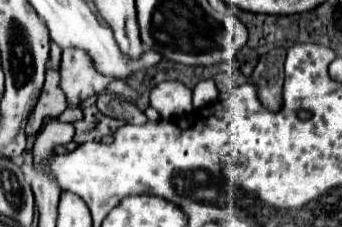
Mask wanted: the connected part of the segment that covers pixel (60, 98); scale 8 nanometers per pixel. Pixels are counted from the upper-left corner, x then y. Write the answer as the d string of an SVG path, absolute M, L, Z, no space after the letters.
M47 64L47 78L45 78L43 92L39 96L39 102L37 102L35 110L29 116L27 128L25 128L27 136L37 134L41 130L41 126L45 124L45 120L55 118L55 116L63 114L69 108L65 92L59 88L59 80L61 80L59 70L51 68L51 64Z

